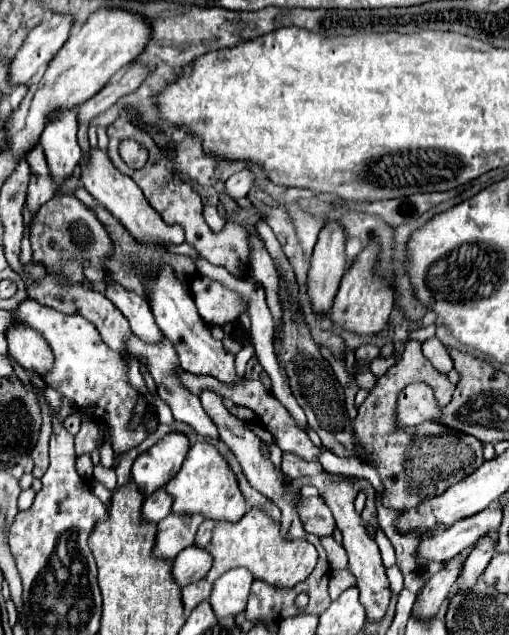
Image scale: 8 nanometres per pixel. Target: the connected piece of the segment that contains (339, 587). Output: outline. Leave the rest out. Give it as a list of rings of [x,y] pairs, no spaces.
[[[345,568],[345,570],[339,570],[339,572],[333,572],[331,574],[331,580],[329,580],[329,596],[331,600],[335,600],[343,590],[355,586],[355,576]]]

